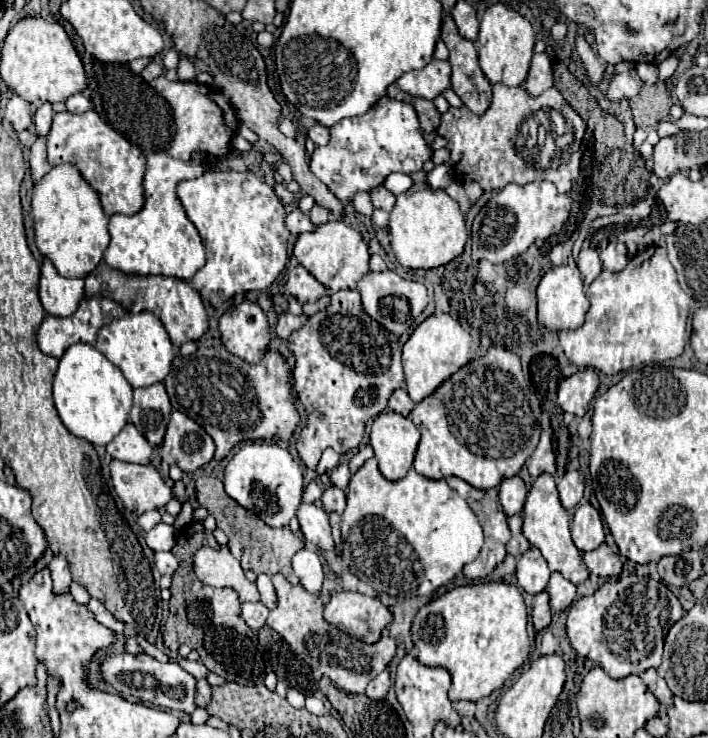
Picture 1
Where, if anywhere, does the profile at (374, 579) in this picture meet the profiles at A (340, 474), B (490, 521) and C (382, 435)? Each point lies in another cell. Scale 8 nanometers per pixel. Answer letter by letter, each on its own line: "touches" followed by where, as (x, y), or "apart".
A: touches (349, 482)
B: touches (475, 517)
C: touches (385, 477)

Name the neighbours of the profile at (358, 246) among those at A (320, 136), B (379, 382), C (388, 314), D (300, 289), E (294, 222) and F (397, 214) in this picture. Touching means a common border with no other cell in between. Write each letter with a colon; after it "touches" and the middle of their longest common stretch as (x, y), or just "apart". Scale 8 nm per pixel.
A: apart
B: touches (343, 289)
C: touches (361, 279)
D: touches (314, 277)
E: touches (306, 231)
F: apart

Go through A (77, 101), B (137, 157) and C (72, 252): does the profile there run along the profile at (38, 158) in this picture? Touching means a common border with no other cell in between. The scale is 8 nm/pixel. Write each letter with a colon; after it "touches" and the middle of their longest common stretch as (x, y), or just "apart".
A: apart
B: touches (46, 153)
C: touches (43, 176)

